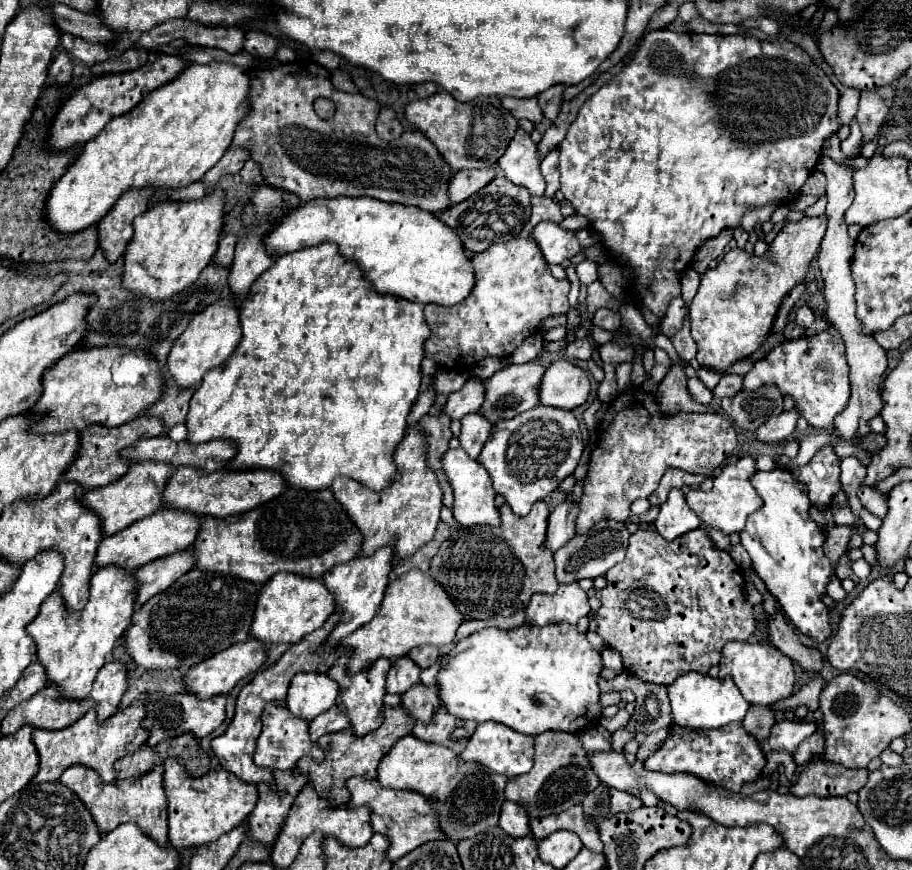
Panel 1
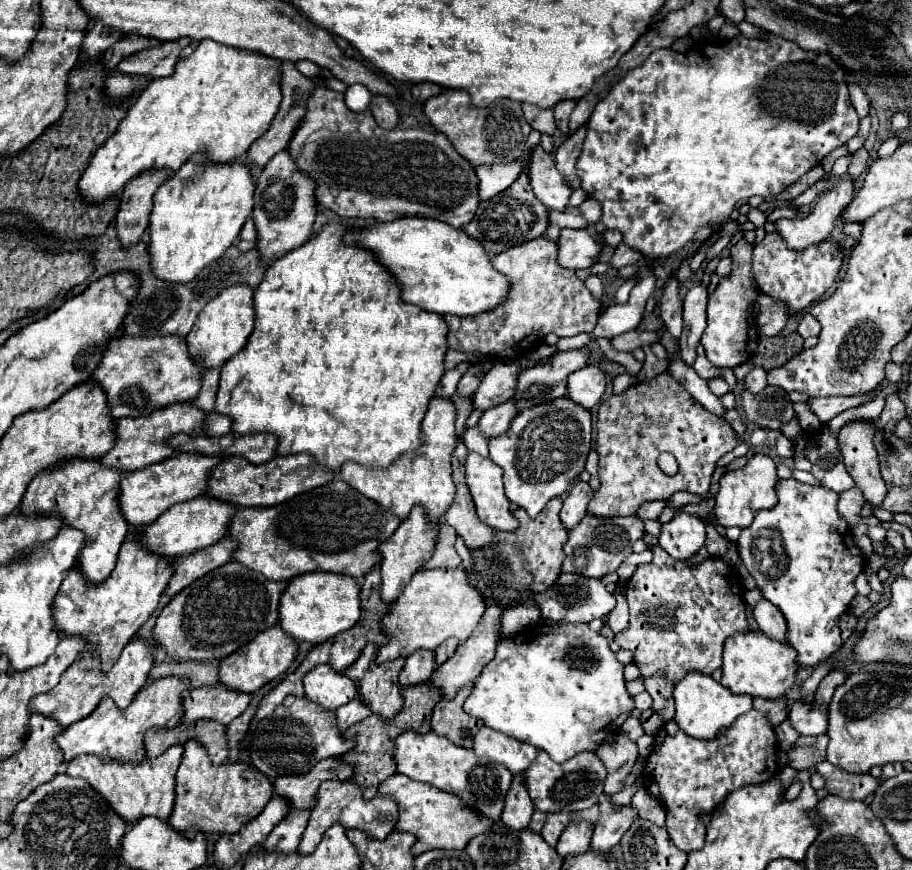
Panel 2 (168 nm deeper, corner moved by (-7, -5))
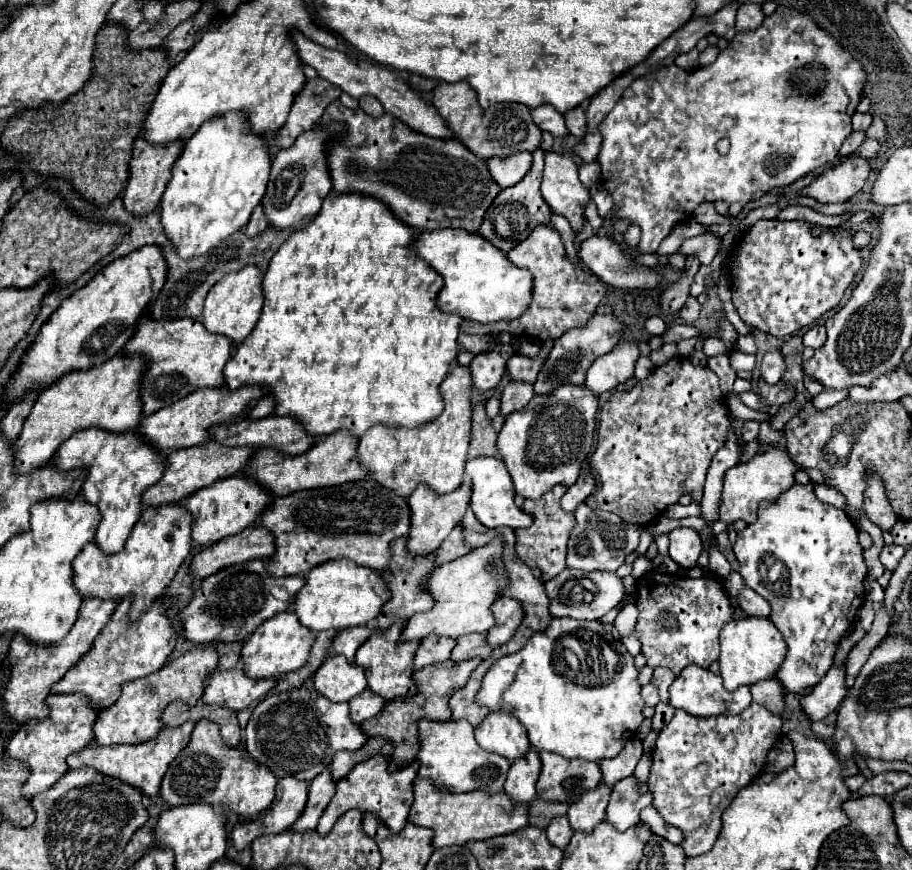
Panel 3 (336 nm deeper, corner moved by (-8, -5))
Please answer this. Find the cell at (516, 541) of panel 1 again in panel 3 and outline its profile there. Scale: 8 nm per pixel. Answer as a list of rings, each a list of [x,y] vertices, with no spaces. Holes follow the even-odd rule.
[[[554,487],[550,491],[546,491],[542,495],[542,501],[524,501],[524,511],[534,515],[534,525],[528,529],[518,531],[516,535],[516,553],[518,557],[530,565],[530,567],[538,567],[542,571],[542,577],[548,581],[552,577],[558,575],[558,571],[562,571],[566,567],[564,559],[566,559],[566,543],[570,537],[570,531],[576,525],[576,519],[572,513],[566,513],[560,507],[560,497],[566,493],[566,487]]]

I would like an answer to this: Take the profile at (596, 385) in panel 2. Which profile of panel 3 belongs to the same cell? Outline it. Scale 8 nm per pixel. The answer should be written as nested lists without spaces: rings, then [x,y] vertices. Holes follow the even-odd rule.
[[[630,341],[618,343],[610,353],[602,355],[592,363],[584,385],[596,395],[616,389],[620,383],[634,377],[634,365],[638,357],[640,357],[640,349],[636,343]]]

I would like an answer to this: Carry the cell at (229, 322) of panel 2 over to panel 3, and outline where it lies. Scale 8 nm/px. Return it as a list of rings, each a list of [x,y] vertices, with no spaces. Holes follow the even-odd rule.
[[[246,267],[238,273],[230,273],[230,277],[224,277],[210,289],[206,303],[204,303],[204,315],[202,323],[210,333],[226,335],[234,341],[234,345],[242,343],[248,333],[254,329],[256,321],[260,319],[260,311],[264,305],[264,291],[262,291],[262,271],[258,267]]]

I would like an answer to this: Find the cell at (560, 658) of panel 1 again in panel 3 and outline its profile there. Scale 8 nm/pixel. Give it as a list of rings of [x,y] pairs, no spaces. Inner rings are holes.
[[[570,617],[554,619],[550,629],[532,635],[518,653],[498,659],[484,675],[476,701],[490,711],[508,711],[516,715],[528,731],[530,745],[538,751],[552,751],[568,759],[582,757],[588,761],[616,757],[636,735],[636,729],[644,721],[642,709],[646,707],[640,697],[634,657],[630,657],[620,643],[620,637],[610,633],[600,621],[578,621]]]

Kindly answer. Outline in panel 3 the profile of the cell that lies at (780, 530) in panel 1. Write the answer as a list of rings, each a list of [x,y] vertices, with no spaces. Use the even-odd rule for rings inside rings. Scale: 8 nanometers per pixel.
[[[796,483],[778,499],[764,501],[760,505],[756,523],[738,533],[734,555],[740,563],[738,573],[742,575],[744,583],[770,603],[770,619],[780,629],[788,645],[786,659],[776,673],[778,683],[782,683],[782,687],[792,693],[814,687],[832,667],[838,643],[854,625],[856,613],[866,597],[864,579],[868,575],[868,569],[862,557],[862,547],[858,543],[858,529],[842,509],[822,503],[814,493],[812,483]],[[766,557],[772,557],[774,565],[766,565]]]

